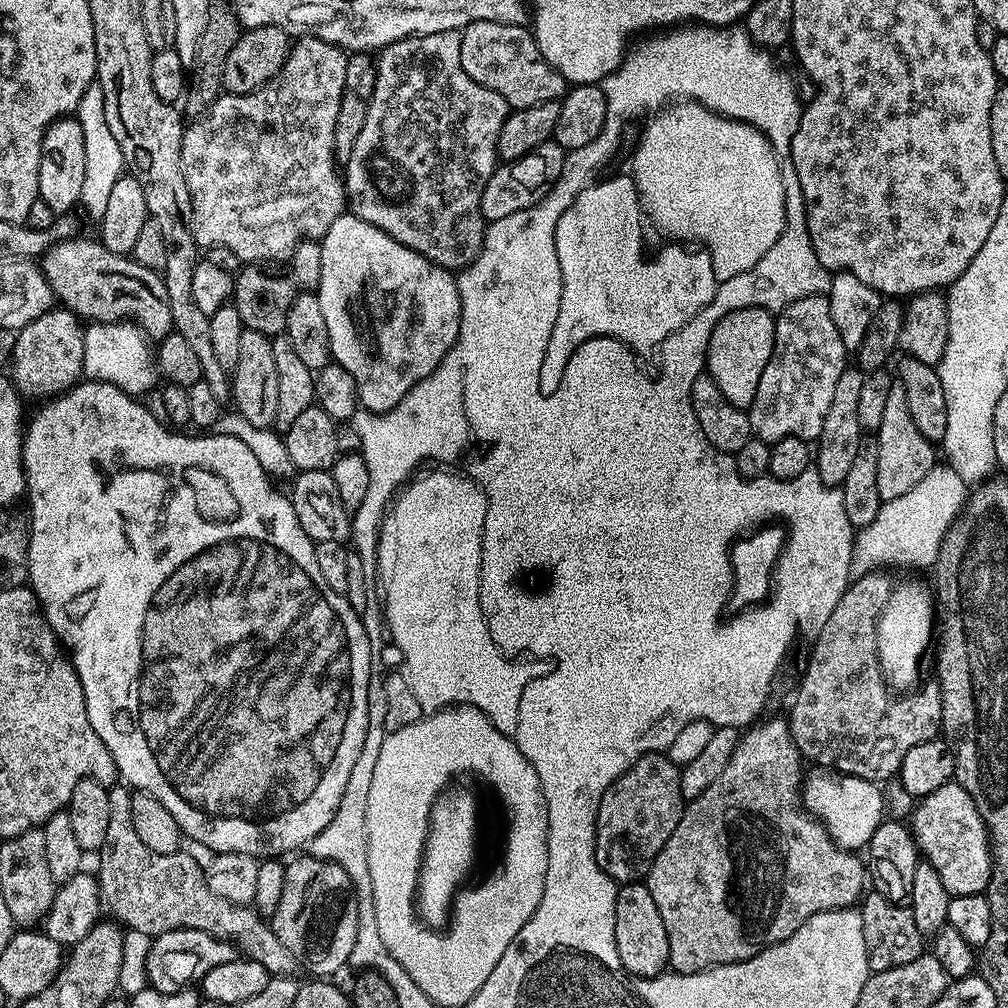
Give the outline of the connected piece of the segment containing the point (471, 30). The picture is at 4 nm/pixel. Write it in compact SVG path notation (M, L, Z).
M475 20L460 32L460 53L462 70L466 70L466 74L486 90L500 94L512 110L538 106L551 100L561 101L570 87L563 74L544 61L544 55L537 48L531 31L520 24L509 24L503 20Z

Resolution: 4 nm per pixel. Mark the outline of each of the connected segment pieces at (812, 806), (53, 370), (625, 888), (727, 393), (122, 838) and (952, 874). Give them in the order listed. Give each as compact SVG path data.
M814 770L816 772L807 775L803 783L803 803L806 808L822 822L823 827L827 829L831 839L841 848L849 850L863 849L870 842L874 830L885 819L884 796L880 793L881 785L875 780L863 780L857 776L845 776L842 772L833 772L831 770Z
M53 306L34 322L16 332L11 363L16 364L15 379L40 392L59 394L75 385L84 370L84 328L81 317L63 306Z
M624 882L615 889L612 925L618 958L630 976L651 978L661 975L669 967L666 926L662 923L662 914L658 914L658 905L647 883Z
M766 308L734 310L714 326L708 343L706 372L729 402L745 410L751 408L758 378L762 378L762 370L766 370L766 362L772 356L775 337L776 316Z
M124 786L108 788L110 823L106 842L100 847L100 894L111 915L125 929L158 937L170 930L202 930L221 940L230 940L248 947L247 955L262 962L269 974L292 974L298 961L282 942L278 942L272 925L255 907L231 904L210 890L205 869L184 850L174 854L154 854L138 839L132 821L132 792Z
M949 782L938 786L938 790L923 797L917 804L920 805L917 806L912 820L910 819L910 831L923 859L930 866L934 866L934 870L938 870L938 878L942 878L942 886L946 886L949 897L983 893L991 882L994 852L990 847L988 828L983 818L979 816L970 794L966 794L961 784Z

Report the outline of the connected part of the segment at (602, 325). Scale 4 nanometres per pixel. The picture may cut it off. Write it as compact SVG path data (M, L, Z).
M628 174L603 180L588 185L592 191L588 212L584 214L584 196L578 194L556 227L560 305L548 364L543 364L548 384L552 384L552 376L560 376L560 368L566 367L572 351L592 336L614 336L636 354L650 351L652 344L653 348L661 345L712 301L718 287L710 254L700 246L668 242L655 253L651 264L640 264L640 252L636 252L640 192L636 181Z

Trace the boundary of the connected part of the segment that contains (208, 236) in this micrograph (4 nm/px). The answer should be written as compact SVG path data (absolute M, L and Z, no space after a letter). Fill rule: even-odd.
M313 36L297 39L291 45L288 58L282 66L282 70L271 82L263 84L257 92L247 92L244 96L222 94L212 103L210 111L203 119L185 127L184 137L182 138L182 150L180 151L180 165L184 175L186 200L190 205L186 223L188 229L192 231L192 238L197 246L204 250L215 248L216 246L226 246L230 250L234 250L234 254L238 254L241 262L260 262L263 261L264 252L269 252L272 256L280 256L285 251L285 255L293 247L294 241L305 234L319 233L325 226L334 223L345 211L345 185L341 173L339 171L336 173L336 166L332 158L332 148L334 149L334 133L338 118L338 108L340 108L341 98L348 84L346 83L348 80L347 59L349 60L349 57L344 49L336 47L335 44L327 44Z

